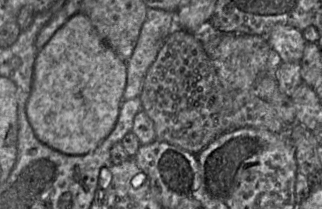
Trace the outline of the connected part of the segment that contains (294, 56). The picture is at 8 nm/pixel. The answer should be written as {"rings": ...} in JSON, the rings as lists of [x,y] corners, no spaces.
{"rings":[[[276,24],[266,38],[282,62],[300,62],[306,45],[302,31],[289,25]]]}

